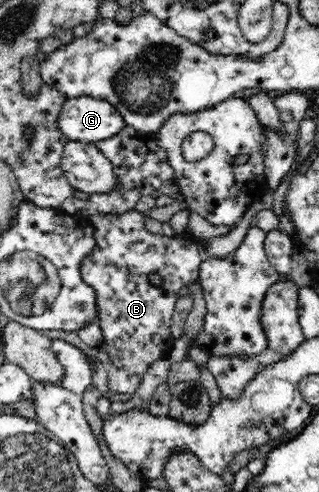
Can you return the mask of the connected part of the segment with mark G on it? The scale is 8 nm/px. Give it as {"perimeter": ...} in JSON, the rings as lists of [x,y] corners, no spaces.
{"perimeter":[[[83,96],[65,100],[57,126],[71,141],[95,143],[117,135],[126,125],[110,101]]]}

